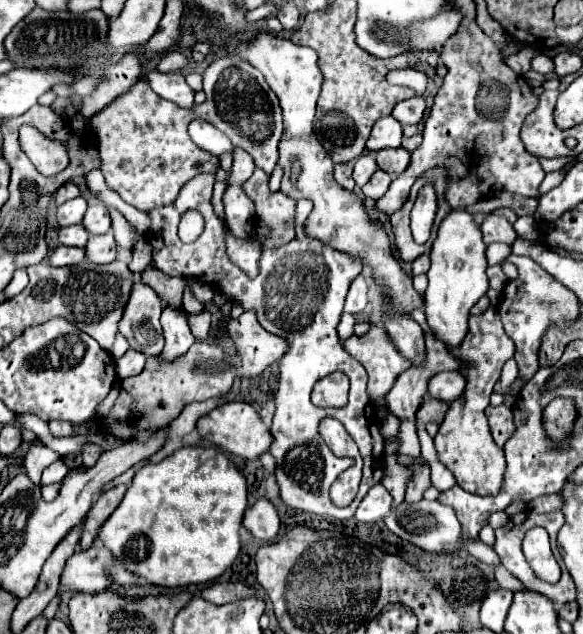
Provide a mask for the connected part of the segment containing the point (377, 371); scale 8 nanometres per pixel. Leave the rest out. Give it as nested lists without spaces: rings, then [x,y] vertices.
[[[373,325],[371,331],[363,337],[351,335],[343,343],[343,347],[351,357],[355,357],[367,369],[369,375],[367,393],[373,399],[385,397],[393,387],[395,379],[399,377],[399,373],[411,367],[409,361],[405,361],[401,353],[397,353],[385,329],[381,329],[379,325]]]

